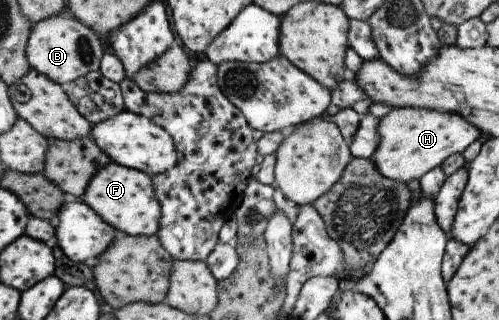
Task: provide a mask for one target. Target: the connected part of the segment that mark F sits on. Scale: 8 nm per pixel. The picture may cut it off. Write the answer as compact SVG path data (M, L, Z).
M113 162L95 170L82 193L82 202L118 234L128 236L155 236L158 228L159 206L155 199L150 176Z

